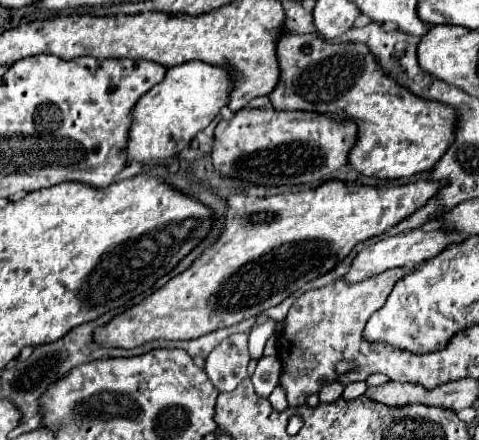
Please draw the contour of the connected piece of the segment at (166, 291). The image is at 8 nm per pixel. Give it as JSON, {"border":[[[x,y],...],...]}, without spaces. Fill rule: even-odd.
{"border":[[[328,180],[318,188],[308,188],[294,194],[276,194],[270,198],[232,196],[228,198],[226,230],[222,232],[222,238],[212,244],[186,272],[170,280],[166,288],[160,288],[142,304],[118,314],[106,326],[98,328],[98,340],[118,348],[134,348],[160,338],[194,340],[218,328],[234,326],[250,316],[278,306],[310,280],[330,272],[350,254],[356,244],[394,228],[400,220],[408,218],[432,196],[436,196],[444,184],[446,180],[418,180],[402,186],[362,186],[356,182],[346,184],[342,180]]]}

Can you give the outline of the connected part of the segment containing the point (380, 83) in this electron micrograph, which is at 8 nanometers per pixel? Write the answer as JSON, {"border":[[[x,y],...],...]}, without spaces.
{"border":[[[284,34],[278,42],[280,82],[270,94],[276,110],[310,110],[350,118],[358,124],[358,144],[348,162],[364,176],[408,178],[432,170],[456,138],[458,114],[452,106],[412,94],[384,74],[366,44],[330,44],[312,34]]]}

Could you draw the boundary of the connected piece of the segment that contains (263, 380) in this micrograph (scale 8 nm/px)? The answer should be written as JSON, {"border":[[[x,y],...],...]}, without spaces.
{"border":[[[262,356],[258,360],[258,366],[252,376],[252,384],[254,384],[254,390],[258,392],[258,396],[268,398],[272,394],[272,390],[278,386],[278,376],[280,376],[278,356]]]}

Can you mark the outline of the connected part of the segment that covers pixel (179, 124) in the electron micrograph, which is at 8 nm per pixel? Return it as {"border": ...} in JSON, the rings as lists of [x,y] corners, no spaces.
{"border":[[[194,60],[168,68],[164,80],[146,92],[136,104],[134,122],[130,128],[128,160],[148,164],[176,156],[202,128],[206,128],[220,114],[220,110],[228,104],[232,88],[232,72],[224,66]]]}

